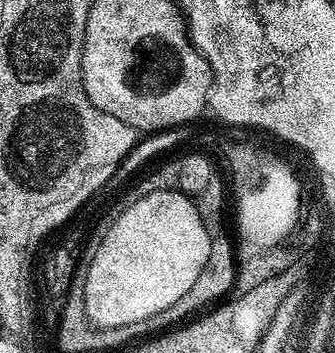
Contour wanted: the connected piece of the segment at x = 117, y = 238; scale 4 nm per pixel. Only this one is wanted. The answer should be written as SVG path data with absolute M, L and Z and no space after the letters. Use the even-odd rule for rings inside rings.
M160 190L148 196L142 196L137 202L128 204L117 220L110 222L107 233L90 255L91 265L87 268L87 277L81 281L85 310L89 315L95 316L95 320L99 324L111 324L116 330L123 330L123 328L129 327L130 324L139 324L142 320L149 319L150 316L151 319L158 318L164 310L177 302L177 298L181 298L181 294L185 294L185 290L189 290L189 286L193 286L193 282L197 282L197 274L201 274L201 270L209 258L209 234L203 225L203 217L195 209L192 197L184 196L181 192Z

